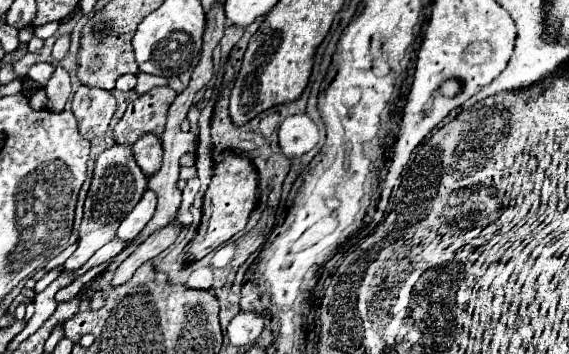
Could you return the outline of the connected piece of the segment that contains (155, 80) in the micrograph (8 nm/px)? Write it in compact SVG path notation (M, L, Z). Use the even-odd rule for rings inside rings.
M138 72L136 78L138 78L138 84L136 84L136 92L138 94L144 94L144 92L148 92L152 88L166 86L168 84L168 78L162 78L162 76L152 74L142 74L142 72Z

